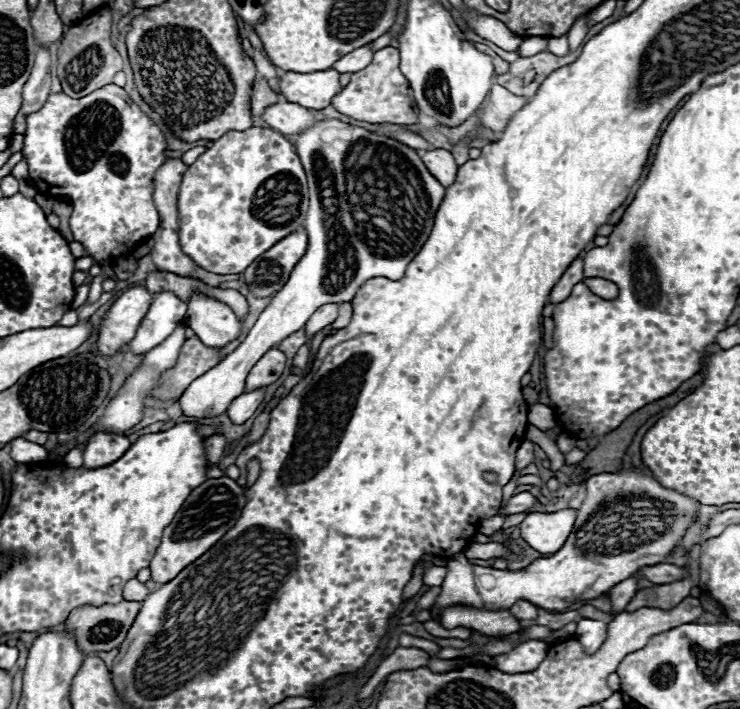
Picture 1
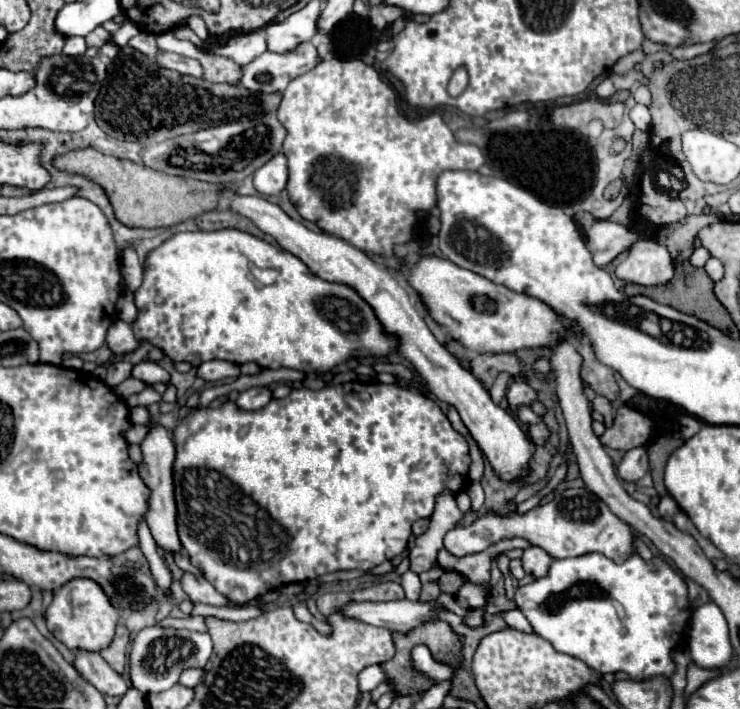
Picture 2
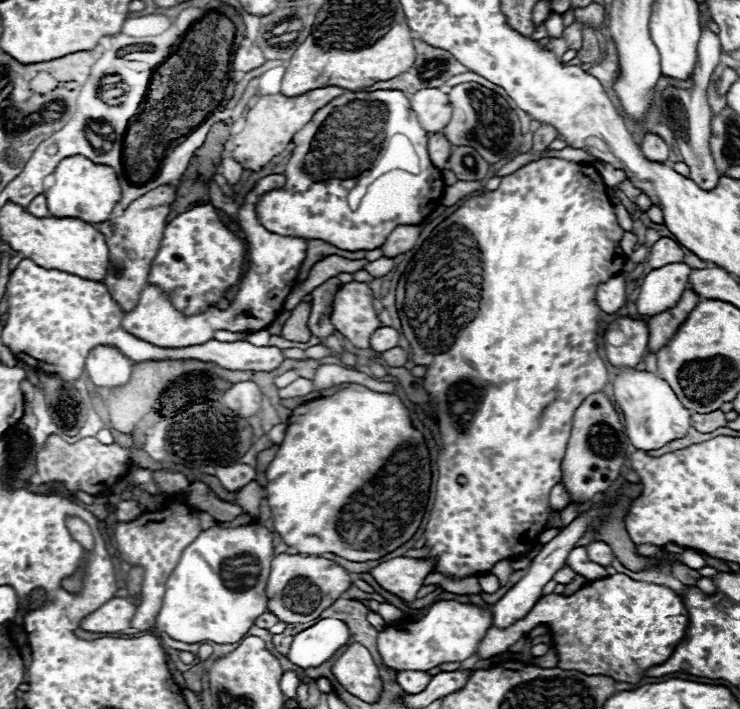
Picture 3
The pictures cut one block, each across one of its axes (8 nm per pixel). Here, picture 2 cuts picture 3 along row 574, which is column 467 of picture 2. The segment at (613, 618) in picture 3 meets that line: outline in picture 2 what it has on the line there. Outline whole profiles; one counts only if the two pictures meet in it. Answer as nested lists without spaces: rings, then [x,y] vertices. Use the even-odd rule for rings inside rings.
[[[480,606],[480,608],[470,608],[470,612],[464,616],[464,624],[470,626],[470,628],[480,628],[484,626],[484,612],[486,612],[486,606]]]

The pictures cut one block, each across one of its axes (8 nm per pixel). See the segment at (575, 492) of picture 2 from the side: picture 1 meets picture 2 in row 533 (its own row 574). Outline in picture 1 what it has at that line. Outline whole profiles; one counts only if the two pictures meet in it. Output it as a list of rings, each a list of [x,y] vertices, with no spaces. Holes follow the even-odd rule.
[[[626,470],[610,472],[610,474],[602,472],[602,474],[590,476],[586,480],[586,488],[588,488],[588,494],[586,494],[582,508],[578,510],[578,518],[576,518],[572,534],[568,536],[564,546],[550,558],[538,558],[530,566],[526,566],[526,570],[510,572],[510,570],[472,566],[472,564],[464,562],[464,560],[468,560],[464,554],[452,556],[448,560],[448,576],[442,584],[440,596],[436,598],[434,606],[430,608],[432,620],[436,620],[442,614],[442,610],[446,610],[450,606],[472,606],[472,608],[480,608],[480,610],[496,610],[496,608],[512,608],[512,604],[516,600],[528,600],[530,604],[536,604],[538,608],[544,608],[550,612],[562,612],[562,610],[568,610],[576,602],[600,598],[610,588],[614,588],[614,584],[634,576],[636,568],[642,568],[644,564],[660,564],[660,560],[664,560],[672,552],[676,542],[682,538],[686,528],[692,524],[692,520],[696,518],[696,508],[700,506],[700,502],[688,500],[686,496],[680,496],[678,492],[672,492],[672,490],[660,486],[650,472],[626,472]],[[644,514],[662,518],[666,522],[666,532],[662,532],[660,538],[656,538],[648,544],[640,544],[640,546],[632,548],[630,534],[632,534],[632,530],[636,530],[634,526],[638,526],[636,520],[646,518]]]

